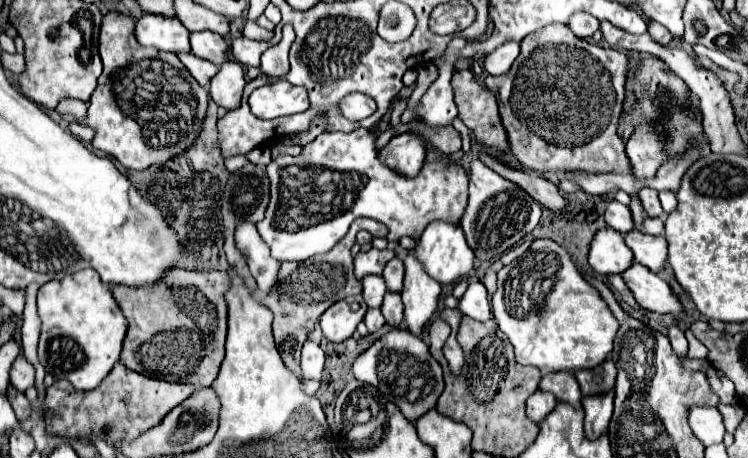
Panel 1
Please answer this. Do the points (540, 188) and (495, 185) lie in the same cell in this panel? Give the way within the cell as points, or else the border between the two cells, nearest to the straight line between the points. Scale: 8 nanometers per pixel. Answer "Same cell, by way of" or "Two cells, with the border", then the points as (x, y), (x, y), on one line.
Two cells, with the border (480, 158), (497, 174), (522, 188), (526, 195), (531, 200), (536, 200), (544, 210)

